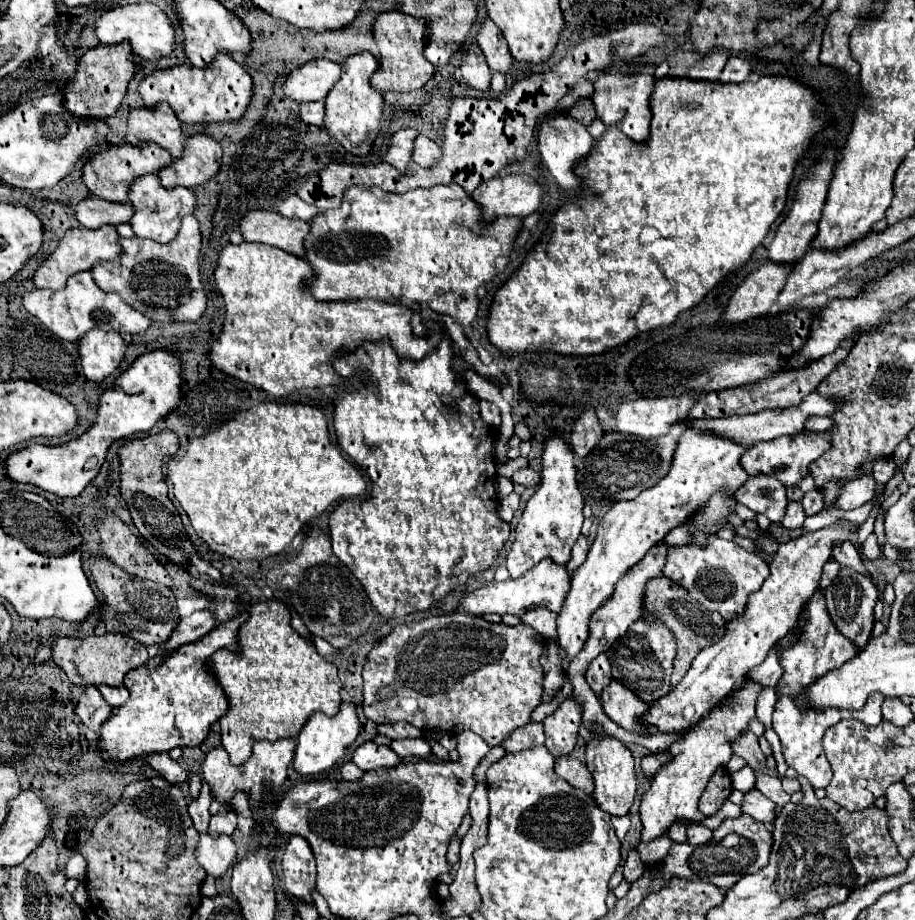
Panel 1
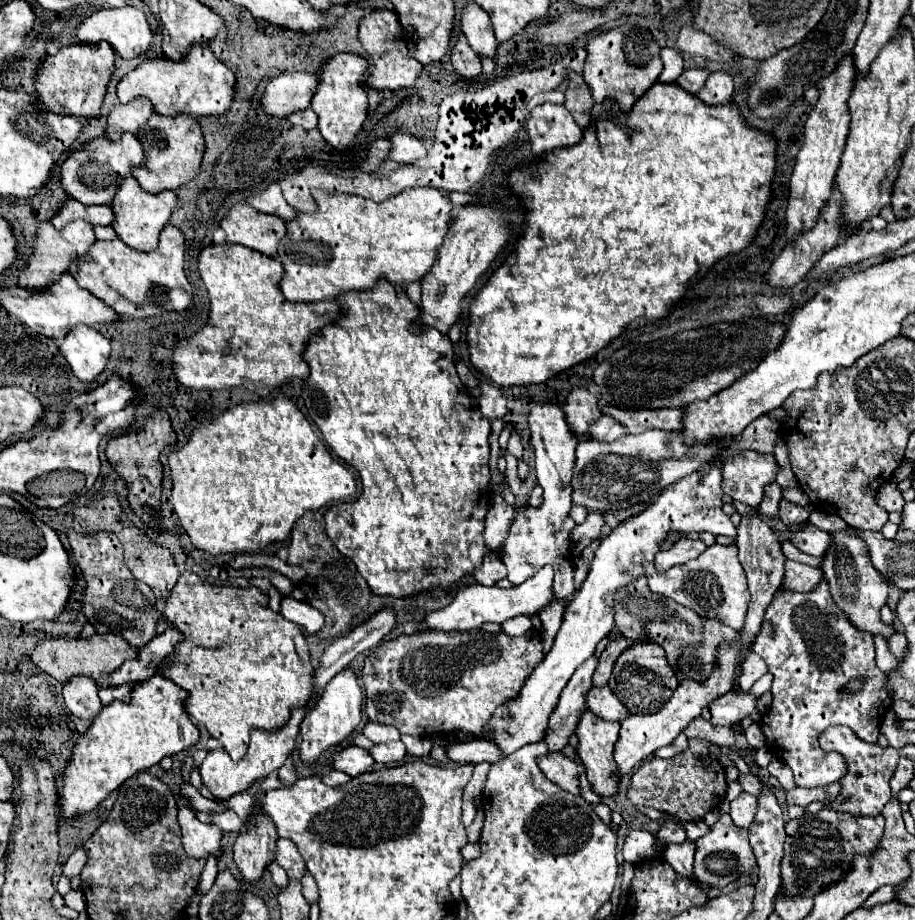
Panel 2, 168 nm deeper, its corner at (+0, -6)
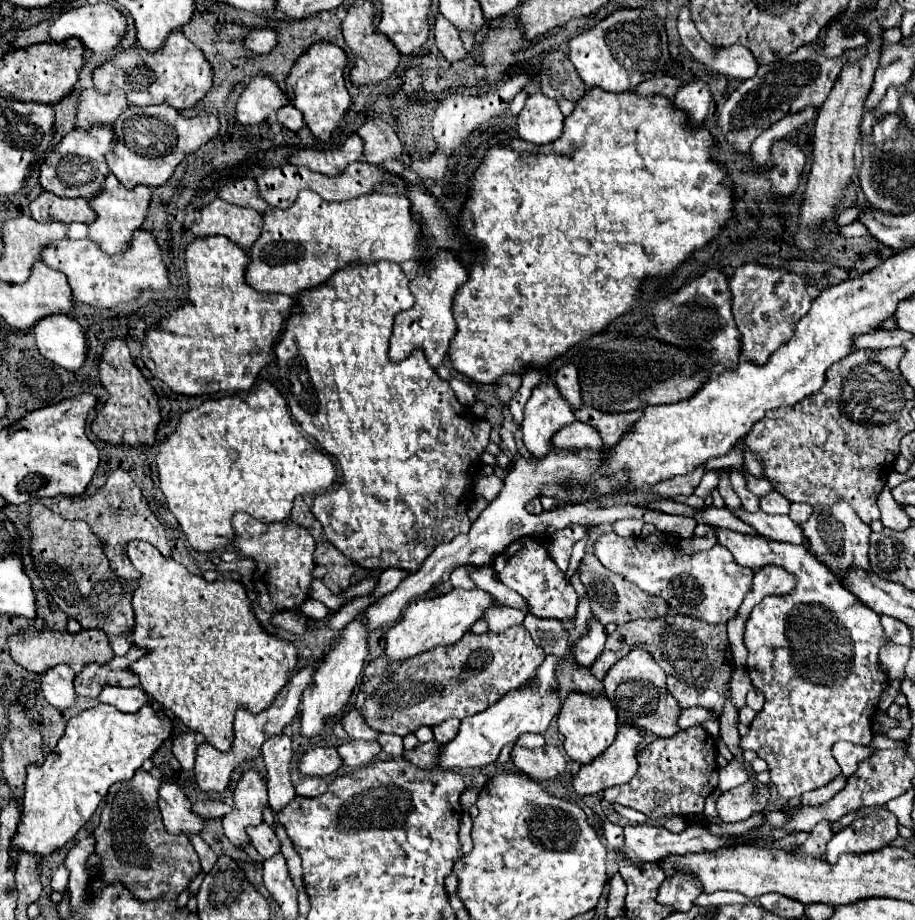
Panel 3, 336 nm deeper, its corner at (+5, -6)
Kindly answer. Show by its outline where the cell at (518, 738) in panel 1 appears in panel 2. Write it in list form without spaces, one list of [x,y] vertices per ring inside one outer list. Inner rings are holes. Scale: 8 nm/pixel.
[[[474,738],[470,742],[458,742],[458,744],[452,744],[448,750],[448,758],[454,760],[454,762],[498,762],[504,758],[502,750],[494,744],[494,742],[488,742],[488,740],[480,740],[480,738]]]

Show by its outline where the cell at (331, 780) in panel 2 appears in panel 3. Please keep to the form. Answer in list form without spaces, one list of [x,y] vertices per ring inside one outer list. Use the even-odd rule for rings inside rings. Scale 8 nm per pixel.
[[[301,778],[299,784],[295,786],[295,792],[299,796],[307,796],[307,798],[315,798],[321,796],[327,790],[327,782],[323,778]]]

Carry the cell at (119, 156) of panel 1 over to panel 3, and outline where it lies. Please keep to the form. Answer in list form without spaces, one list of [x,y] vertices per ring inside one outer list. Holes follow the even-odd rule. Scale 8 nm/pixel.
[[[95,124],[87,130],[73,128],[69,134],[61,138],[51,150],[51,154],[41,164],[39,184],[43,190],[49,190],[63,198],[93,198],[103,190],[103,182],[109,174],[105,154],[113,150],[113,130],[111,126]]]

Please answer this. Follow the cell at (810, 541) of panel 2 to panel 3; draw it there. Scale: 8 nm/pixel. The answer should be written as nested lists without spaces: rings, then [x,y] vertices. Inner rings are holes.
[[[729,510],[735,518],[743,520],[745,524],[749,524],[751,528],[755,528],[757,534],[769,538],[769,540],[781,540],[781,542],[793,542],[793,544],[801,544],[801,526],[795,524],[789,516],[769,516],[765,512],[755,512],[749,514],[745,510],[733,512]]]

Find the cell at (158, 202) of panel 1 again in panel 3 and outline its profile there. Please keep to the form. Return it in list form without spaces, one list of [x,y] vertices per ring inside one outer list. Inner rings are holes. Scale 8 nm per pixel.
[[[109,174],[103,190],[89,200],[89,206],[95,210],[95,216],[97,216],[93,224],[89,224],[89,240],[97,242],[105,254],[117,254],[125,250],[131,242],[133,232],[139,230],[141,224],[145,222],[149,200],[151,200],[151,190],[147,186],[125,190],[125,186],[113,174]]]

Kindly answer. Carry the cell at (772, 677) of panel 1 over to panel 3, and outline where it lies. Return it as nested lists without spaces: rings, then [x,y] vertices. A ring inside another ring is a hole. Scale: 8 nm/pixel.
[[[689,708],[689,710],[681,712],[681,716],[677,718],[677,722],[679,722],[677,726],[679,726],[679,730],[685,730],[691,726],[699,726],[705,720],[715,720],[715,716],[705,708]]]

